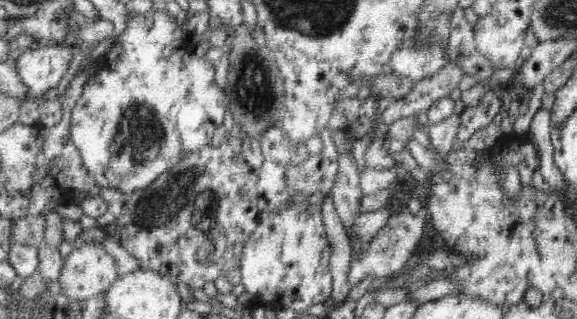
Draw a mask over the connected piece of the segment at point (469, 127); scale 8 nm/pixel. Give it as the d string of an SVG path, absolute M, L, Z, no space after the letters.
M487 89L477 105L467 106L460 115L461 123L455 137L456 141L463 144L476 131L491 125L497 113L501 111L501 105L501 99L493 91Z

